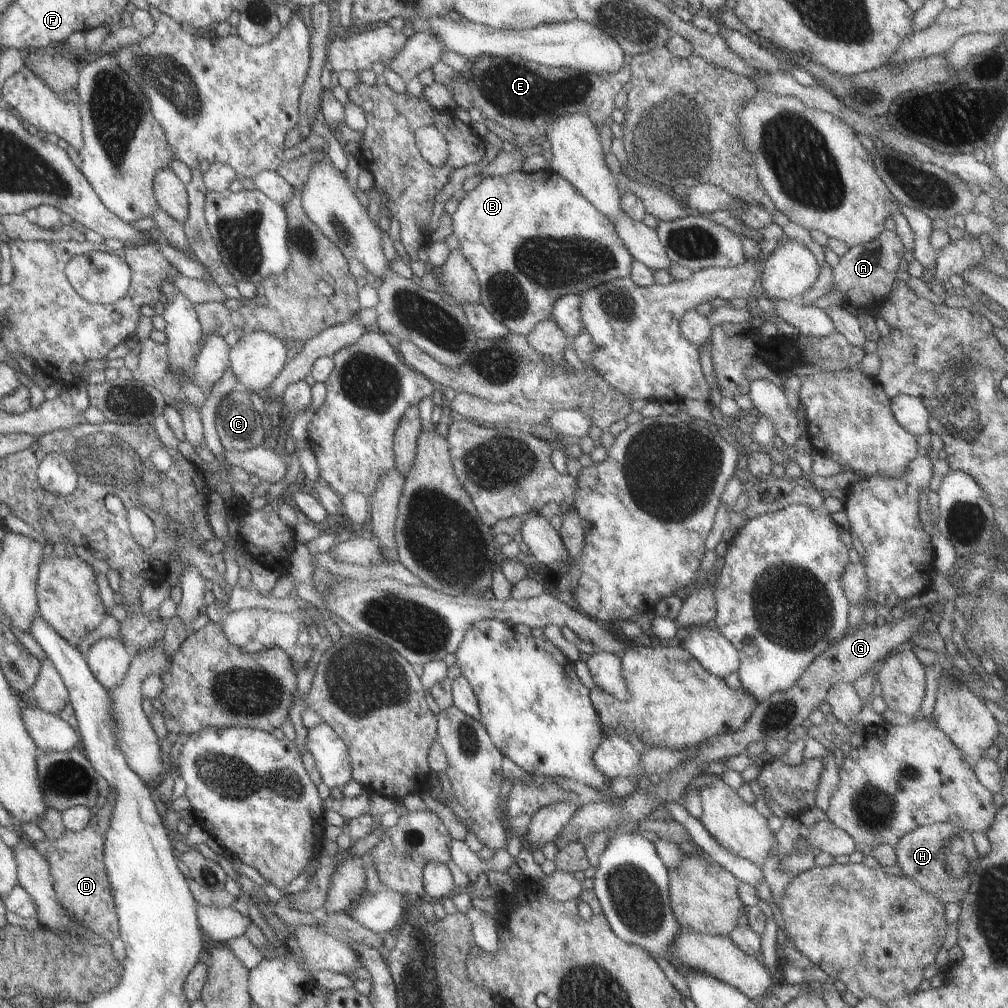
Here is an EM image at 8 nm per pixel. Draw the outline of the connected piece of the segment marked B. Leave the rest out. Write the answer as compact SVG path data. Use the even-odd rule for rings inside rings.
M543 169L536 172L513 171L503 176L491 176L481 179L473 190L466 192L458 201L457 207L453 214L450 215L452 222L452 234L458 242L459 252L463 254L465 260L471 265L477 284L479 285L479 303L483 308L493 316L497 322L501 322L503 326L511 332L511 334L523 335L531 332L531 328L535 328L535 324L547 319L551 314L551 306L555 304L555 300L565 296L566 294L581 294L595 288L597 284L607 284L607 281L615 280L621 277L628 277L633 258L629 256L627 248L621 244L621 241L615 236L615 230L601 212L597 212L591 203L587 202L579 192L575 190L566 180L563 180L556 172Z

